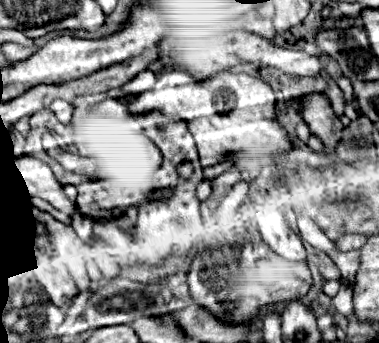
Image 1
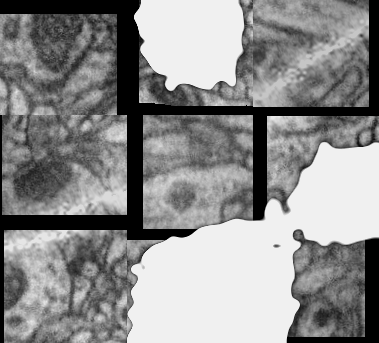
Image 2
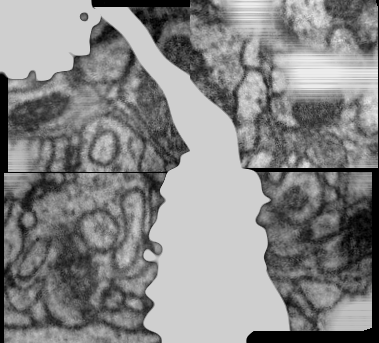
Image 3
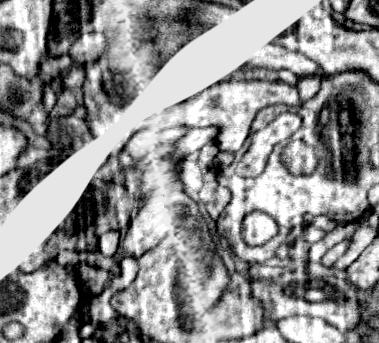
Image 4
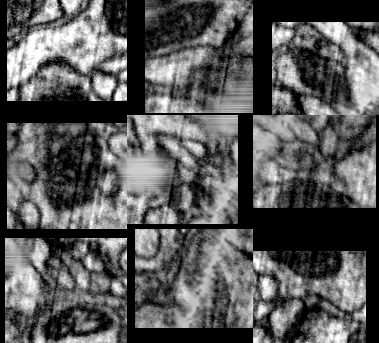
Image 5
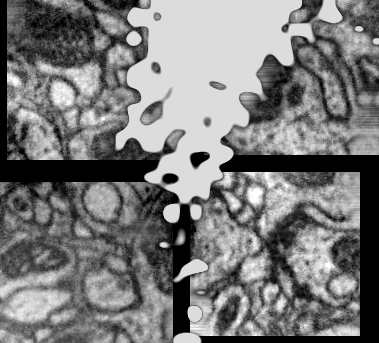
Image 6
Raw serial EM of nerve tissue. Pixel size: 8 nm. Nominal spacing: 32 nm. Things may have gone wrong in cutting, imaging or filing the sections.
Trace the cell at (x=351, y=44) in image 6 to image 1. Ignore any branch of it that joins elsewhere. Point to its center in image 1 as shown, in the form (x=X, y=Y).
(x=233, y=114)

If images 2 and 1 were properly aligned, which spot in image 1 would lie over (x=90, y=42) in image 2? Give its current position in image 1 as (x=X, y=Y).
(x=190, y=297)

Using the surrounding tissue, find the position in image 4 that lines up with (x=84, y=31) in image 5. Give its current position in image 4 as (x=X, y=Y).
(x=327, y=30)

